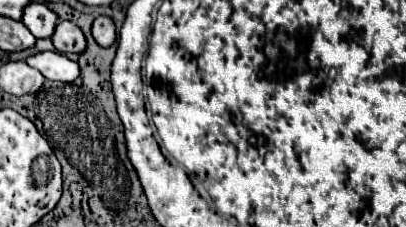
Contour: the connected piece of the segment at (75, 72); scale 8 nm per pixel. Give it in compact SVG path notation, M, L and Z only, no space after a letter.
M44 51L36 53L26 59L28 65L36 67L46 79L60 81L60 83L72 83L76 77L80 77L80 67L76 61L68 59L66 55L58 51Z

